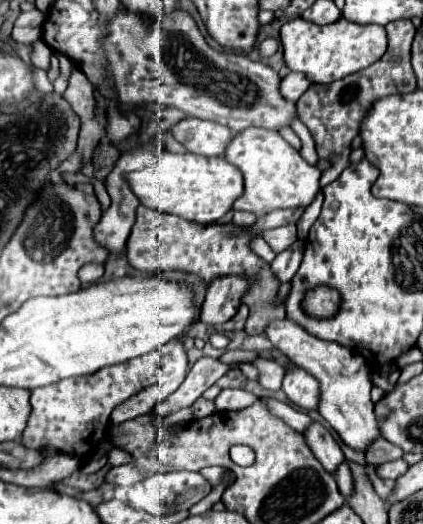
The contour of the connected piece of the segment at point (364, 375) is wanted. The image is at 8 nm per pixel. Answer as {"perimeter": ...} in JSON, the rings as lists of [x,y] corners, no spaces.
{"perimeter":[[[273,319],[269,321],[265,335],[273,343],[275,349],[279,349],[283,355],[289,357],[291,363],[303,367],[319,381],[319,407],[317,411],[329,425],[339,433],[343,443],[349,447],[355,447],[359,451],[365,451],[367,445],[379,435],[377,421],[373,415],[373,403],[371,403],[371,379],[369,379],[369,365],[363,355],[357,355],[349,347],[343,347],[333,341],[317,339],[315,335],[307,333],[301,325],[297,325],[291,319]]]}

